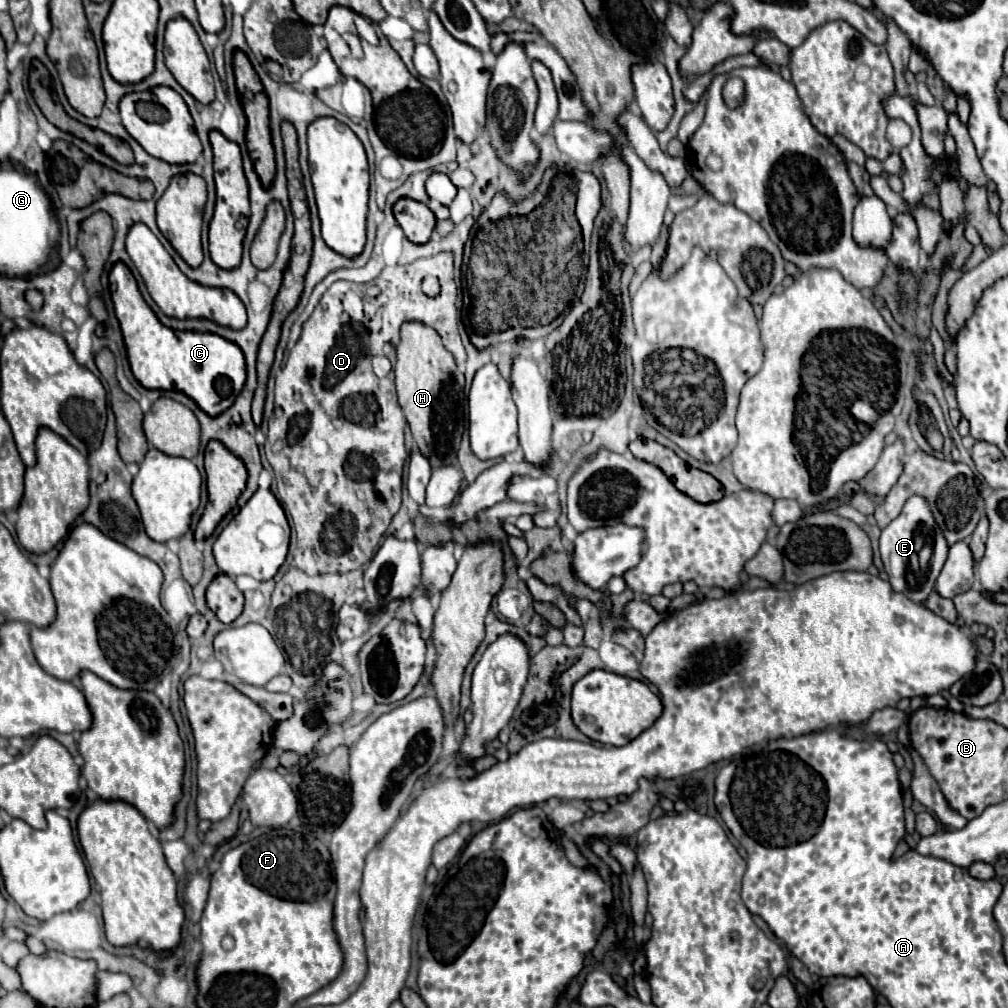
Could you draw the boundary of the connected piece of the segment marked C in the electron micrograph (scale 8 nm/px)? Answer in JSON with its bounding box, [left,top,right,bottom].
[109,263,247,417]

